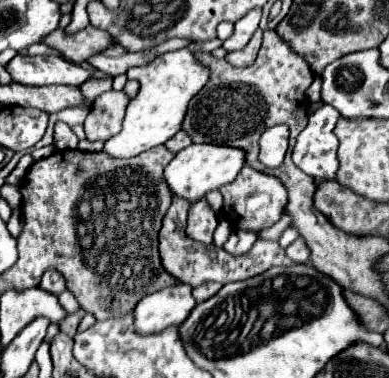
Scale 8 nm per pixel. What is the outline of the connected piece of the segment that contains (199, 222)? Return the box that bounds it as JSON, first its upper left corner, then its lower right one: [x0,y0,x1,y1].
[185,199,217,245]

